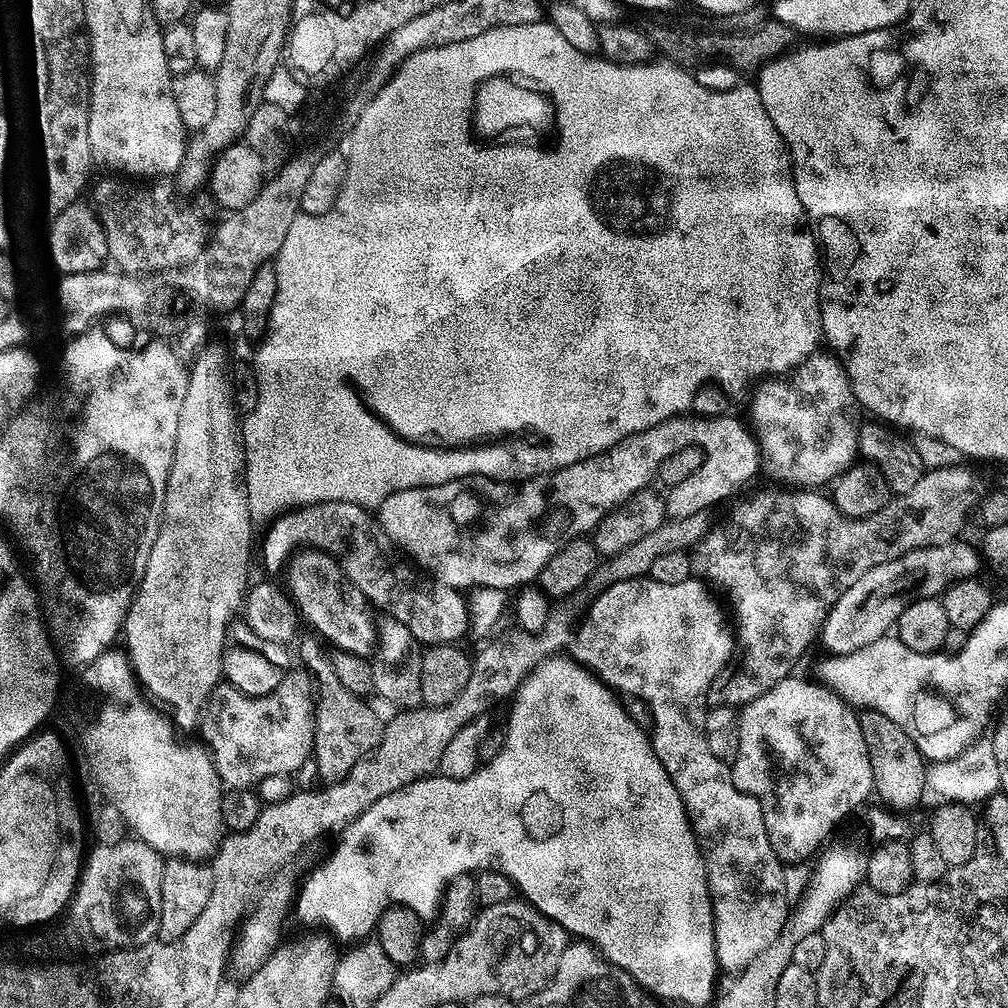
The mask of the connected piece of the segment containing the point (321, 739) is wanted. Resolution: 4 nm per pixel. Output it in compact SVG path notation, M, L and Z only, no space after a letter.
M312 634L302 640L299 641L300 660L316 679L314 762L318 766L320 780L324 784L336 784L380 745L386 724L383 719L380 721L378 713L372 712L368 702L342 686L342 678L338 678L333 657L324 653L325 645Z

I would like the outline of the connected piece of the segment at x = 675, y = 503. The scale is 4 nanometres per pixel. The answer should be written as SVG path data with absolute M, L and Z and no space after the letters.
M743 419L737 424L716 426L716 440L703 444L704 461L690 478L667 489L666 508L675 518L715 509L715 504L728 500L743 484L748 484L762 468L762 445L757 433Z

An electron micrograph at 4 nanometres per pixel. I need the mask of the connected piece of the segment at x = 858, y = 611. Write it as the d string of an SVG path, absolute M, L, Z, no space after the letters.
M957 538L942 546L919 548L910 554L884 562L882 566L874 566L874 570L866 570L866 574L862 574L862 578L858 578L858 582L854 582L854 586L850 586L850 590L846 590L846 594L842 594L838 602L834 602L818 637L819 643L824 643L825 650L833 657L846 656L856 650L862 650L864 646L878 642L878 638L889 635L895 629L896 620L902 614L902 610L906 610L906 606L919 600L937 599L957 578L975 577L979 573L976 571L982 568L981 553L977 549L975 552L970 545L963 544L962 541L963 539Z

